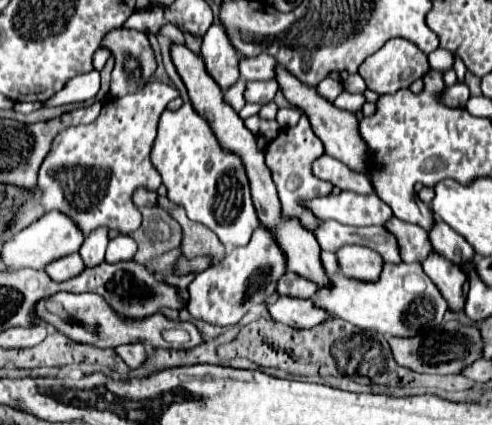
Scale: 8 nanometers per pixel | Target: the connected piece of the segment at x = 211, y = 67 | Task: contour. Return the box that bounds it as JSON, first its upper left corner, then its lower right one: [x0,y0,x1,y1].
[200,20,240,90]

